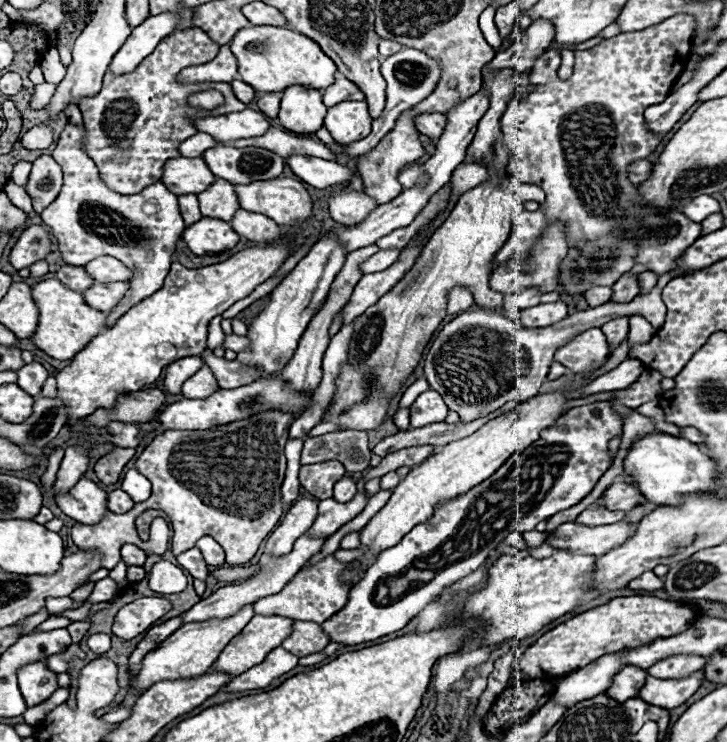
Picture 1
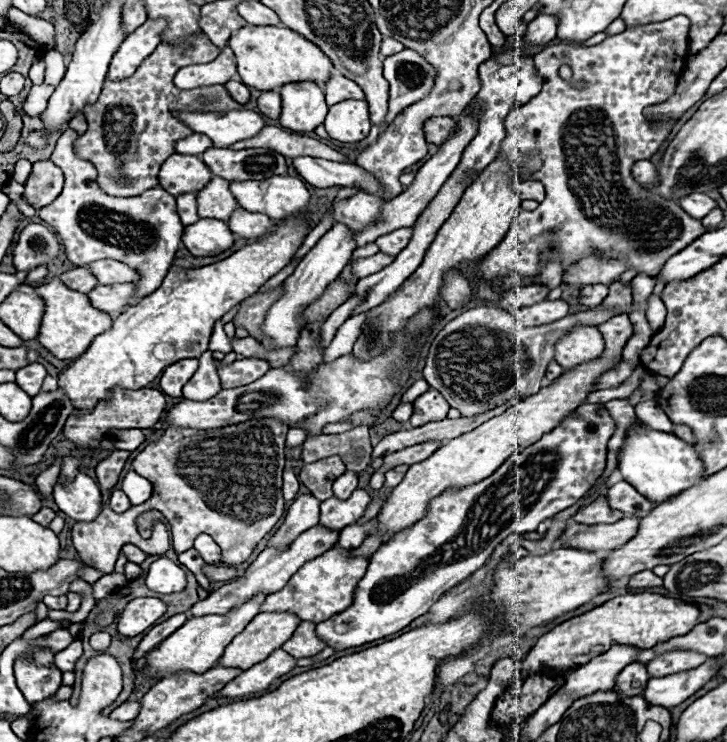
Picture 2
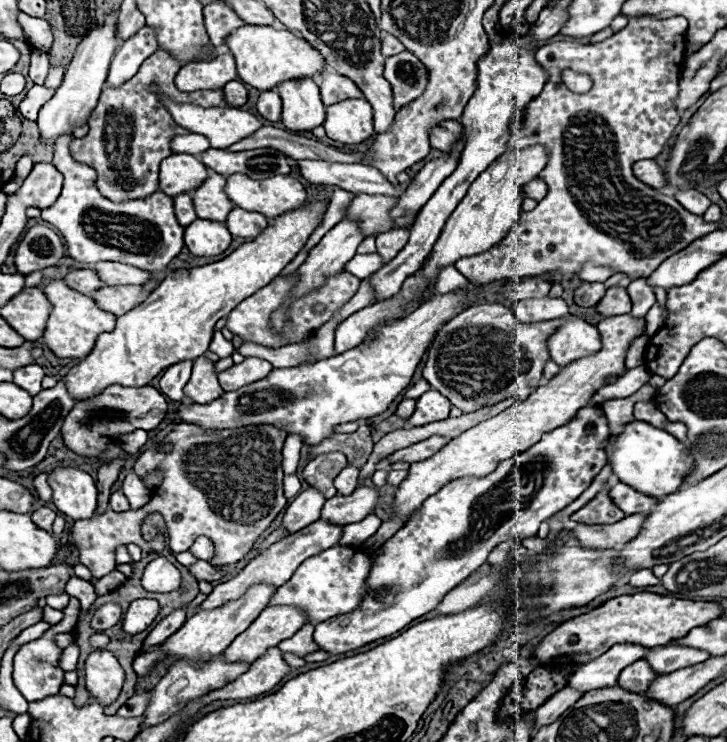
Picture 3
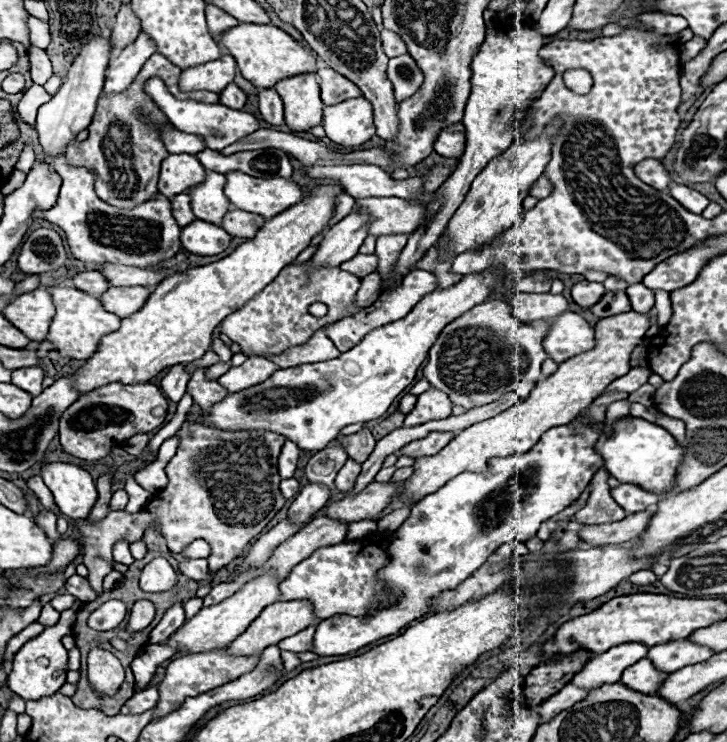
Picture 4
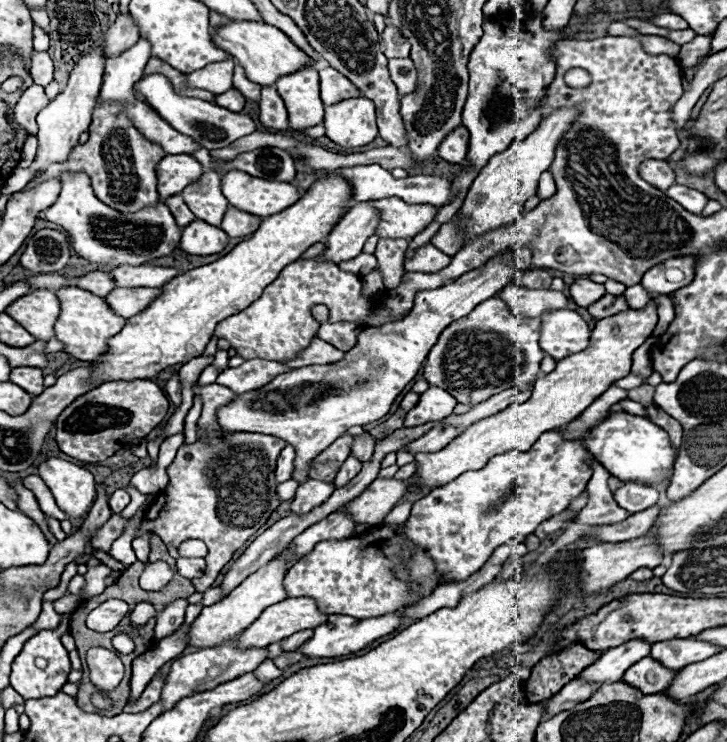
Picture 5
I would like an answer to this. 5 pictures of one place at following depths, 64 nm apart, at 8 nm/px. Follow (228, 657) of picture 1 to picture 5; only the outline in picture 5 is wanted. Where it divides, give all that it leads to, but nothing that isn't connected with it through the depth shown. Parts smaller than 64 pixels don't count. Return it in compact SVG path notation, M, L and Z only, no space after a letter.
M286 598L268 606L256 622L252 622L236 644L240 648L266 648L300 630L316 628L326 620L312 598Z

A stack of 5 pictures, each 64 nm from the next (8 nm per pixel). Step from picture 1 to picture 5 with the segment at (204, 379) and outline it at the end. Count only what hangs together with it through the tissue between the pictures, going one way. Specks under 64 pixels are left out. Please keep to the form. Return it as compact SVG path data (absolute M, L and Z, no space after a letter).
M196 382L192 386L192 390L194 390L194 394L198 394L202 398L202 416L198 420L198 428L222 432L220 426L216 424L216 410L220 406L228 404L232 398L236 398L236 394L232 390L228 390L226 386L220 386L220 384L198 386L198 382Z

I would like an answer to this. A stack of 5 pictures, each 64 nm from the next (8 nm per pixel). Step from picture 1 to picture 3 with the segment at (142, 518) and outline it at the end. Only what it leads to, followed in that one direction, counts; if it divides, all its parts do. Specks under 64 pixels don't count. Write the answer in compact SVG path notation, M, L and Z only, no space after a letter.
M154 512L148 518L144 518L144 522L142 522L142 538L152 540L158 534L158 530L164 530L164 520L160 514Z

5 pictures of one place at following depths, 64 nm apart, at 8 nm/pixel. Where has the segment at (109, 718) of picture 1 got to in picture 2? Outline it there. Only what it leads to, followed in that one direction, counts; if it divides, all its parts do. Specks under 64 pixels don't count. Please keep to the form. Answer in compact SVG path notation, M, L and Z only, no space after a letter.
M124 702L116 710L112 710L110 716L112 716L112 720L126 722L126 720L132 720L132 716L138 714L138 708L140 708L140 702Z

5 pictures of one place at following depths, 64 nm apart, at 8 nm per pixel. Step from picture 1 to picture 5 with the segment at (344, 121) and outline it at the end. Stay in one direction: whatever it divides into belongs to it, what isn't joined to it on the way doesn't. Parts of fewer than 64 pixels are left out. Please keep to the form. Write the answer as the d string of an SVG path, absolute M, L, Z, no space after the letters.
M364 96L342 100L324 110L326 136L344 148L364 146L378 134L374 102Z

